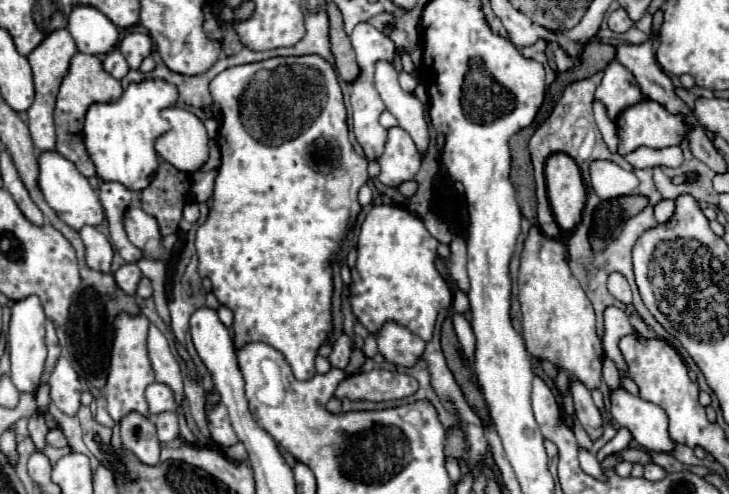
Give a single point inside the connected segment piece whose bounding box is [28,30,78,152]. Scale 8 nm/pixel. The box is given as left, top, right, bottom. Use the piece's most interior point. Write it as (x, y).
(49, 61)

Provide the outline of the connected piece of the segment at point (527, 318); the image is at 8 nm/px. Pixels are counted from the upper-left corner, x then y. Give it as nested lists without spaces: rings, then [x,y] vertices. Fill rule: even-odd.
[[[530,226],[518,272],[518,298],[522,306],[522,336],[526,348],[532,356],[548,358],[558,366],[556,386],[560,392],[568,392],[570,378],[578,378],[588,388],[596,388],[602,380],[604,360],[604,348],[596,336],[594,308],[578,280],[572,276],[564,251],[566,245],[562,240],[546,238],[542,232],[536,232],[536,228]]]

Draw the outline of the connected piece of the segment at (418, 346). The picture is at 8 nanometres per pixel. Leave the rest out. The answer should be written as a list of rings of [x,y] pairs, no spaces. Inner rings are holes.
[[[386,322],[378,332],[376,340],[378,340],[380,354],[388,362],[406,368],[414,366],[422,358],[426,346],[426,342],[420,336],[412,334],[408,328],[398,326],[394,322]]]

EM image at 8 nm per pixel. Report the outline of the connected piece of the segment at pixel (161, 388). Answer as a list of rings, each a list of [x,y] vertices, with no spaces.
[[[150,384],[146,388],[146,400],[150,406],[150,414],[160,414],[160,412],[168,412],[168,410],[176,410],[176,402],[174,402],[174,394],[168,386],[164,384]]]

